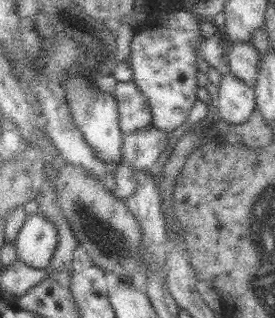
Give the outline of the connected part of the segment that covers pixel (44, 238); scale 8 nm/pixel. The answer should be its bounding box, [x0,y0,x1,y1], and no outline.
[17,211,61,269]

